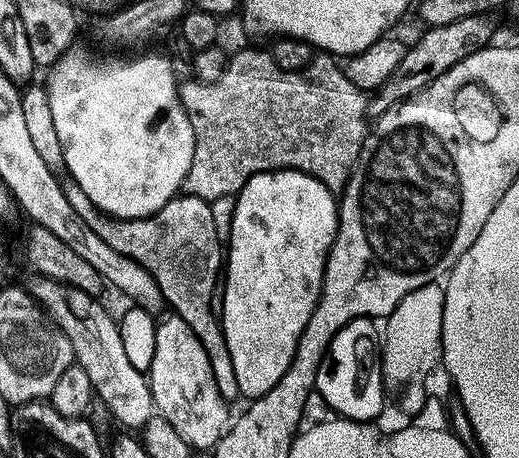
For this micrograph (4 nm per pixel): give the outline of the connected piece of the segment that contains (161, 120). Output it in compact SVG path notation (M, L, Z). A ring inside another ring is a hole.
M74 46L62 56L57 65L49 69L50 81L44 84L48 98L52 102L53 121L60 136L64 152L64 168L68 176L75 180L88 194L100 212L114 217L115 220L143 220L168 206L168 202L176 199L182 192L184 182L188 178L188 170L192 170L192 162L196 158L196 132L188 114L182 105L180 95L180 79L174 73L174 64L166 56L138 56L135 60L93 60L80 46Z

